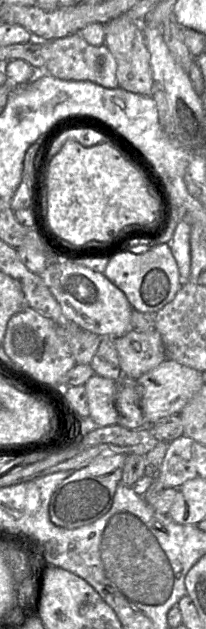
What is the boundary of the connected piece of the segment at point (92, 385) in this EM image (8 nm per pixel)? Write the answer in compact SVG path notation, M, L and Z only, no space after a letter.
M94 374L84 386L92 425L105 427L117 424L115 381Z

